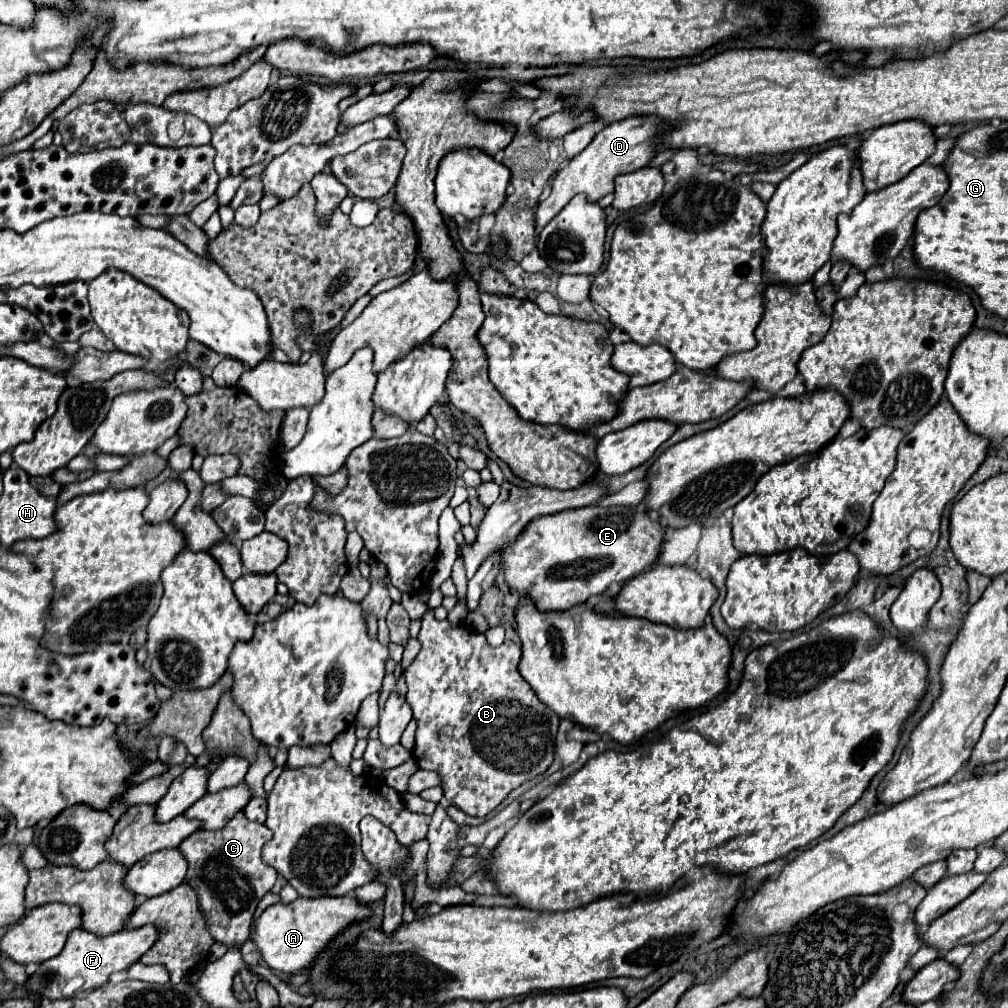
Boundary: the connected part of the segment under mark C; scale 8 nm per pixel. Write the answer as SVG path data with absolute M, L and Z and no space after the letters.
M238 811L220 831L196 831L178 845L178 851L188 861L186 883L196 891L200 913L216 943L226 947L246 943L256 905L276 881L276 869L260 859L260 849L270 835L272 831L266 825L254 823Z

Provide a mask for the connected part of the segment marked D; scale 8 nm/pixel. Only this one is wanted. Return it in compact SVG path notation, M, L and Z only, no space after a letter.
M632 117L632 119L624 119L620 123L612 123L612 125L604 127L582 153L572 157L558 171L558 175L552 181L548 199L540 201L536 207L536 229L542 231L546 227L546 223L554 215L558 215L562 211L562 207L574 195L584 193L590 203L596 203L598 199L602 199L604 195L614 191L614 177L616 175L632 173L636 169L646 167L656 153L654 135L658 133L658 123L660 123L660 119L652 119L652 117Z

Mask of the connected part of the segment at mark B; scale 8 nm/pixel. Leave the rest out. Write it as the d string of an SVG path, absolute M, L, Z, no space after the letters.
M430 611L422 617L418 641L422 647L404 671L408 685L406 701L418 719L412 755L420 769L436 771L440 775L440 787L452 805L460 807L468 815L486 817L512 789L542 775L552 765L554 739L560 719L522 679L518 671L520 647L512 641L506 639L500 647L490 647L482 633L470 629L468 625L454 627L448 621L436 621Z

